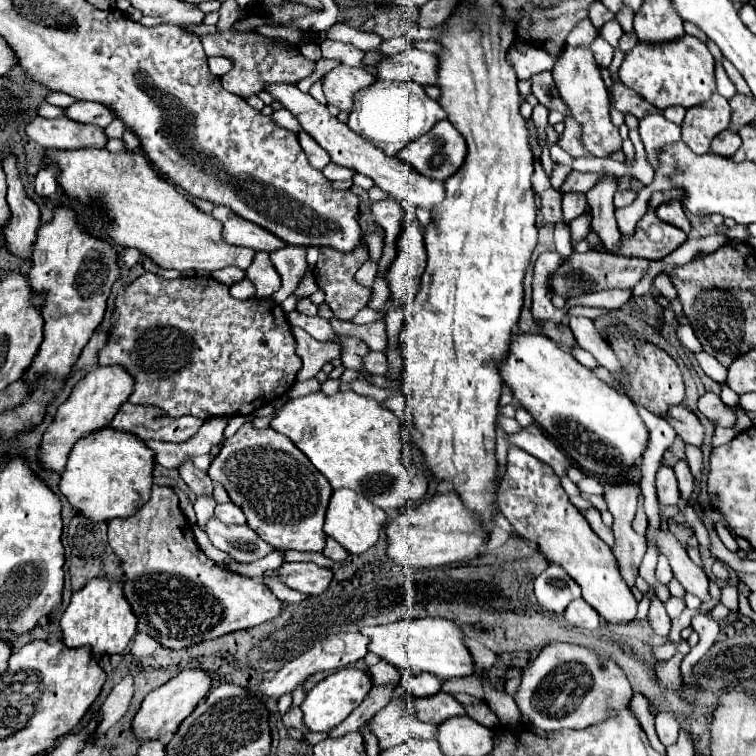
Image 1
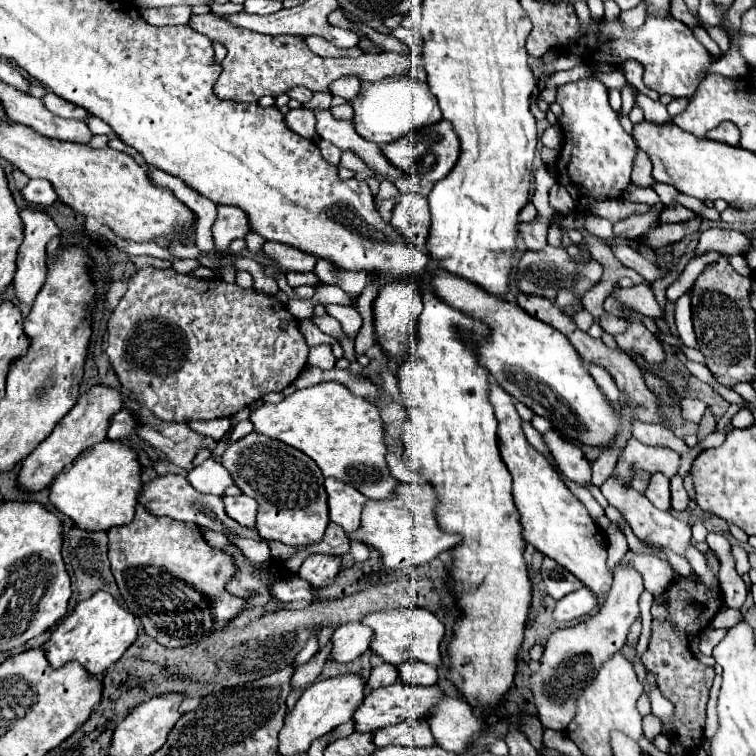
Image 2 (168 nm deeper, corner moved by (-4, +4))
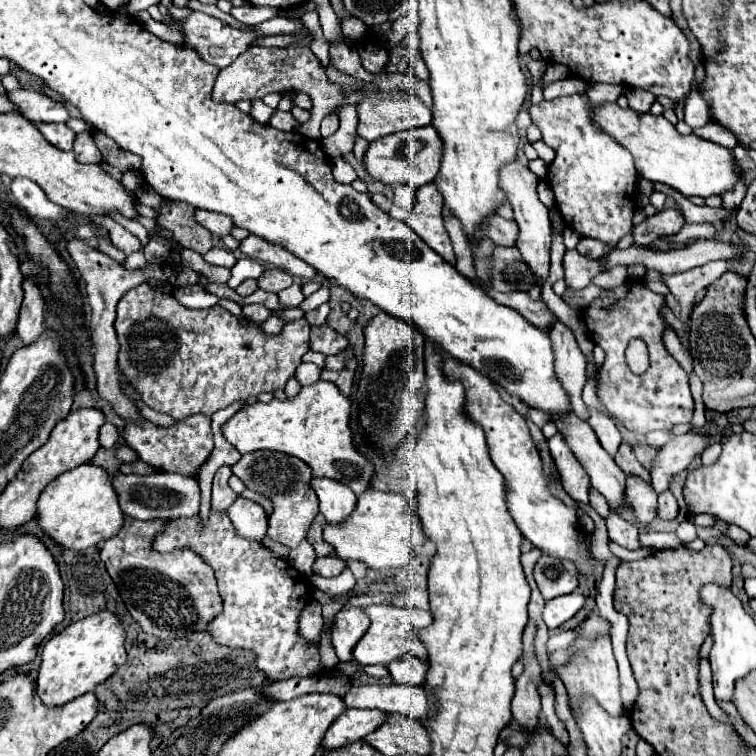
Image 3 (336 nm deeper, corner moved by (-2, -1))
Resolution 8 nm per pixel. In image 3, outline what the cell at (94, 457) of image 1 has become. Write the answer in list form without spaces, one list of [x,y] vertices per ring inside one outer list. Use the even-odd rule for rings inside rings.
[[[92,463],[80,465],[54,479],[38,499],[38,527],[52,537],[60,547],[72,551],[84,551],[88,547],[102,545],[116,535],[124,523],[124,515],[118,507],[116,493],[112,491],[110,473]]]

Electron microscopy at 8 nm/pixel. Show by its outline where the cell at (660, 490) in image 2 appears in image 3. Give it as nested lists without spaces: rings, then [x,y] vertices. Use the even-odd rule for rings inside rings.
[[[626,475],[624,499],[626,499],[628,507],[634,509],[638,523],[650,523],[656,517],[658,495],[652,491],[652,487],[642,477]]]

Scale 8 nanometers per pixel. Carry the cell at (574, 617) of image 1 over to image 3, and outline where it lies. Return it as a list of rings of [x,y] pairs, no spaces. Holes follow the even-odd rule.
[[[574,591],[572,595],[562,595],[562,597],[550,599],[544,605],[542,619],[548,625],[548,629],[556,629],[558,625],[562,625],[570,617],[574,617],[584,607],[584,601],[586,599],[580,591]]]

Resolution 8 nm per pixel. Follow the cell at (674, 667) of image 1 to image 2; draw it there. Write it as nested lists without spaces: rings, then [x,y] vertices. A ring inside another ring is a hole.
[[[644,718],[644,736],[648,742],[654,744],[654,738],[662,732],[662,724],[658,718]]]

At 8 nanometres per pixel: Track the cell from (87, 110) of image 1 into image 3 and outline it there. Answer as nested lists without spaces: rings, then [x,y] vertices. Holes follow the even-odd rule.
[[[30,89],[6,91],[8,99],[18,107],[20,115],[30,123],[66,123],[70,117],[64,107],[60,107],[54,99],[44,93]]]

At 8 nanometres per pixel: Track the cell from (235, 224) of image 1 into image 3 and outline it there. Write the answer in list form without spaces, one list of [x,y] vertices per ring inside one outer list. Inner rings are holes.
[[[196,209],[194,211],[194,219],[196,217],[204,217],[202,219],[202,227],[206,227],[208,231],[212,231],[214,235],[228,235],[232,229],[232,219],[228,219],[228,215],[222,213],[212,213],[212,211],[204,211],[204,209]]]

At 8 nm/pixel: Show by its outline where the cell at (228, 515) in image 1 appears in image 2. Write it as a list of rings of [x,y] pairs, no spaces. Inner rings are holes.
[[[244,494],[236,496],[236,498],[230,498],[230,496],[224,496],[224,506],[226,506],[226,514],[244,524],[244,526],[254,526],[254,520],[256,520],[256,502],[254,498],[248,498]]]

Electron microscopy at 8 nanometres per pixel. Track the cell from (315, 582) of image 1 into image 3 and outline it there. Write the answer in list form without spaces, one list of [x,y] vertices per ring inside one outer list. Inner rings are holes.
[[[328,555],[328,557],[318,557],[314,561],[314,573],[322,575],[322,577],[336,577],[344,571],[346,567],[346,561],[334,557],[334,555]]]

